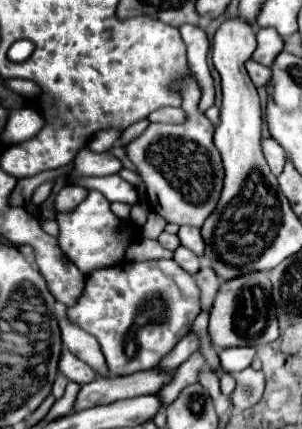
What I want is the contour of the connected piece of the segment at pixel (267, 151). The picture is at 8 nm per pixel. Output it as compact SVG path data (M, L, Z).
M270 137L270 139L262 139L262 149L264 149L264 157L270 165L270 171L274 171L274 175L282 173L282 167L286 163L286 153L284 149Z

